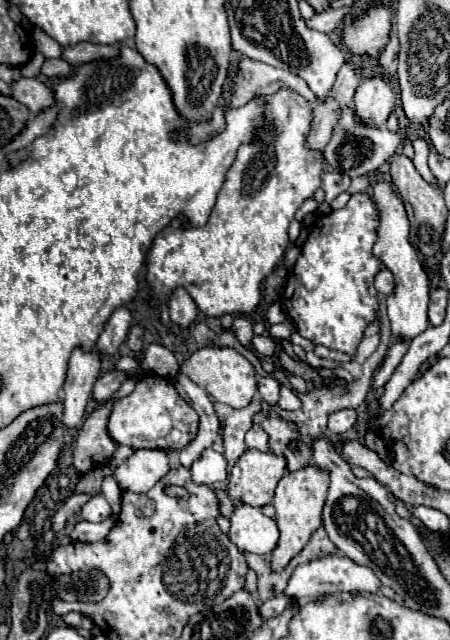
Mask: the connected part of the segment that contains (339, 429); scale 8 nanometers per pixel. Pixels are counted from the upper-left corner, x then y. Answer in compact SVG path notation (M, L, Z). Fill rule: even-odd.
M342 408L328 416L328 432L330 434L344 434L356 424L358 412L354 408Z

